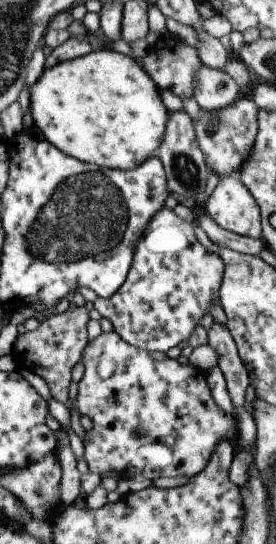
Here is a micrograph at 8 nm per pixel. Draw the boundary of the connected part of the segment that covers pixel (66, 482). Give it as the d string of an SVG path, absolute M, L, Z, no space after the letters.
M56 430L55 453L61 465L61 478L59 485L61 507L76 504L81 500L81 474L76 470L76 459L68 445L68 436L62 430Z

